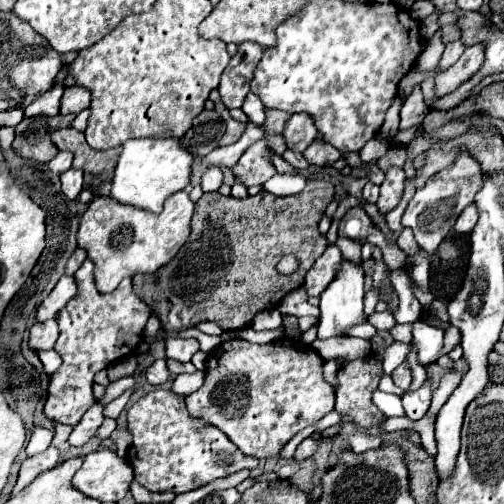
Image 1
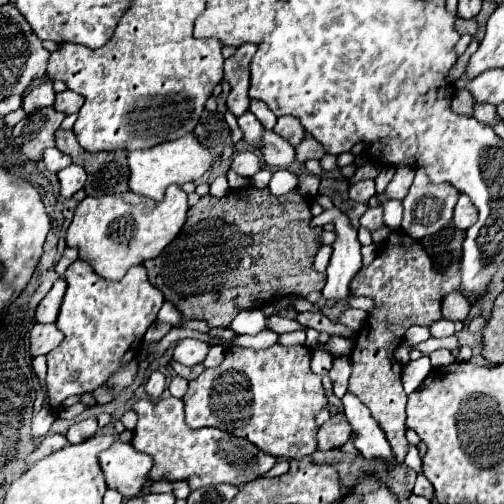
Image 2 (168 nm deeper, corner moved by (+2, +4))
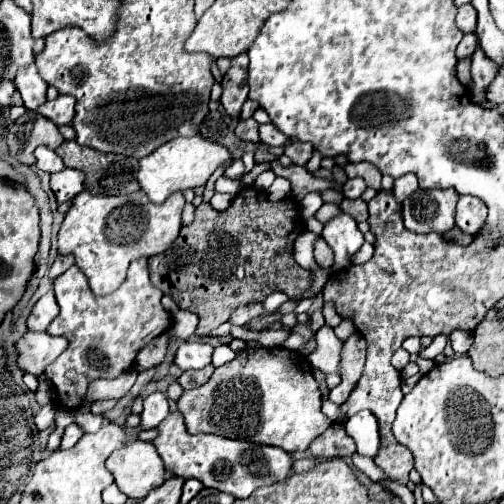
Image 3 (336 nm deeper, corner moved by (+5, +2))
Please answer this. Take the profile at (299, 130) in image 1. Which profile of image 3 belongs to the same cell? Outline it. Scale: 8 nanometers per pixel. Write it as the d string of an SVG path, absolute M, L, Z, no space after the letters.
M271 122L259 126L259 134L261 134L261 142L267 146L285 146L289 142L289 138Z

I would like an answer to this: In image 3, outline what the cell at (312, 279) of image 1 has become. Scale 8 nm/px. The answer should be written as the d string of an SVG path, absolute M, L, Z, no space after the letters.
M317 240L317 244L315 244L315 262L321 268L331 268L331 264L333 264L333 250L327 246L325 240Z

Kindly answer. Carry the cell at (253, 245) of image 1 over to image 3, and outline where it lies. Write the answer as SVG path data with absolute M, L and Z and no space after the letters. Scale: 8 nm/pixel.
M243 188L231 206L223 212L203 202L195 208L195 220L181 228L177 240L161 254L149 258L149 276L153 286L171 296L183 310L191 310L199 316L197 336L207 336L217 326L227 322L235 308L263 302L271 292L285 292L289 298L301 298L313 284L313 272L301 268L293 256L293 242L305 230L305 222L297 210L297 202L291 198L273 202L257 188Z

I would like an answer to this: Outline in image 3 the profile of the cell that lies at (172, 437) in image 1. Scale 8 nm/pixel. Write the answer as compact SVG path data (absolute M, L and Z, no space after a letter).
M173 410L165 418L165 422L157 426L157 430L159 434L155 440L151 440L151 444L157 448L165 464L165 470L169 474L185 480L195 478L203 482L203 486L227 492L235 498L249 498L257 488L285 480L291 474L293 458L285 454L285 450L277 450L271 446L261 446L245 440L231 440L217 434L191 436L185 430L183 416L179 414L179 410Z

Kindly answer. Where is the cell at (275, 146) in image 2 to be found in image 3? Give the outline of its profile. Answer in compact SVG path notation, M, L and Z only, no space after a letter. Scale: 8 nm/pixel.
M249 118L249 120L241 120L239 126L235 128L235 136L239 140L245 140L245 142L255 142L255 144L261 144L261 138L259 138L259 124Z

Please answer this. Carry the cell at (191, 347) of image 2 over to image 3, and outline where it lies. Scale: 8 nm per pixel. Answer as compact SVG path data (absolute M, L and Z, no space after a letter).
M185 340L177 354L175 354L175 364L181 370L197 370L197 368L205 368L211 362L211 354L213 354L213 344L201 342L201 340Z

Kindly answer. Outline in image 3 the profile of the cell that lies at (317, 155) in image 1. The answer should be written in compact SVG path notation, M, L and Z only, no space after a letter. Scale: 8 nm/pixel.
M291 140L285 146L285 154L293 160L293 164L305 166L309 162L309 158L313 156L313 144L311 142L299 142L299 140Z

